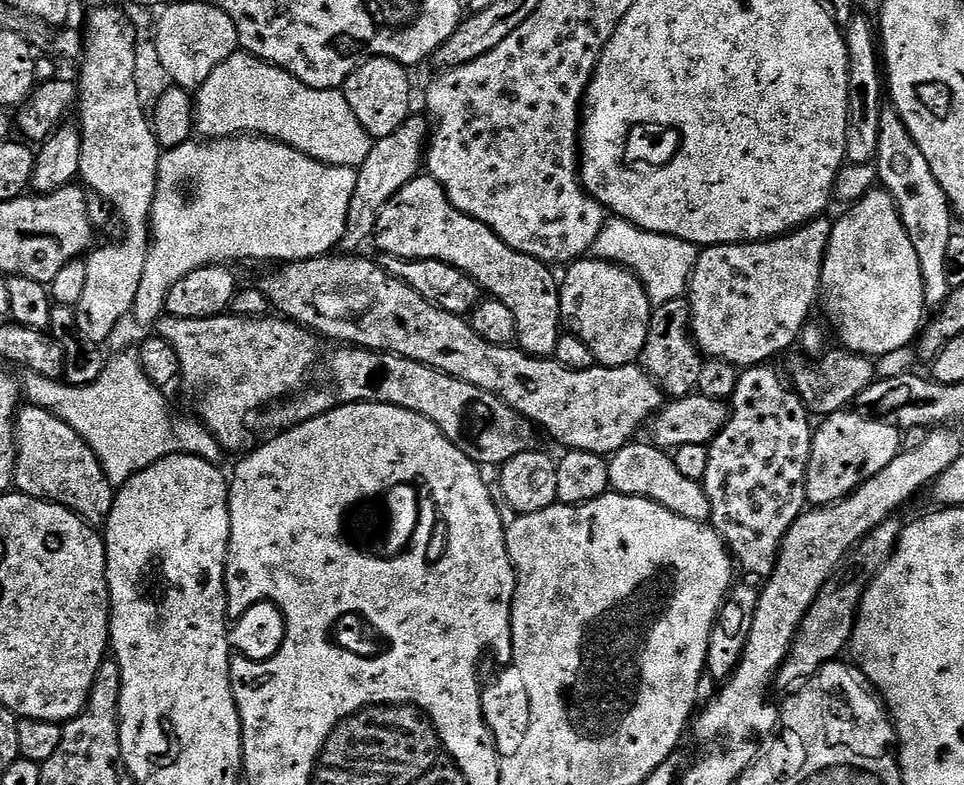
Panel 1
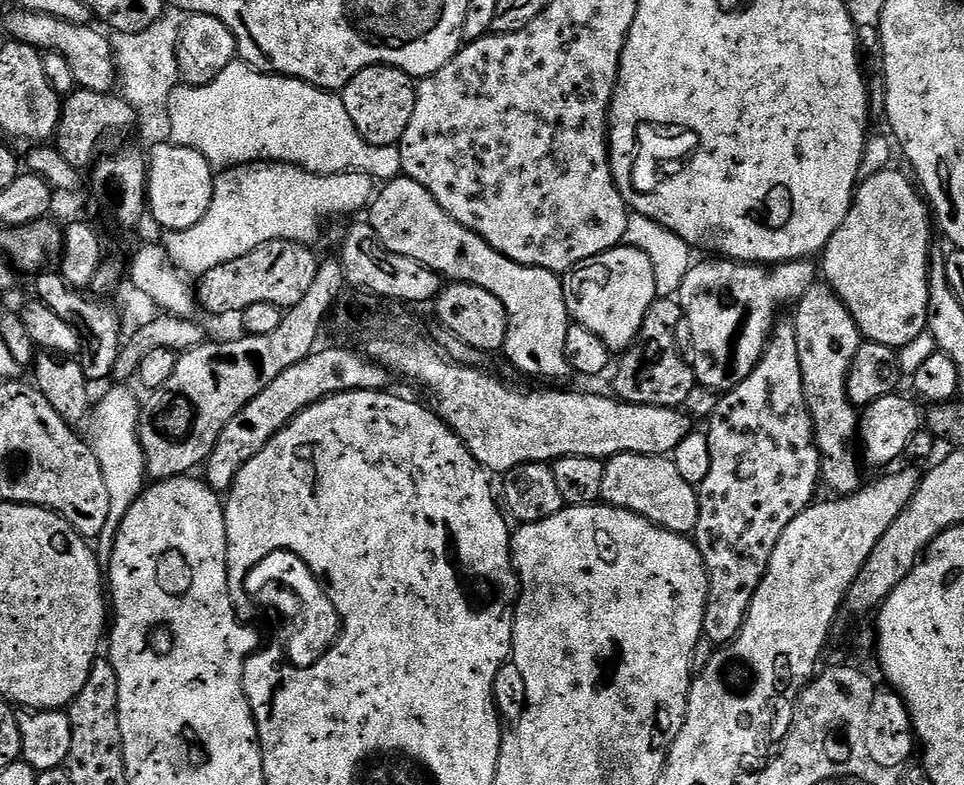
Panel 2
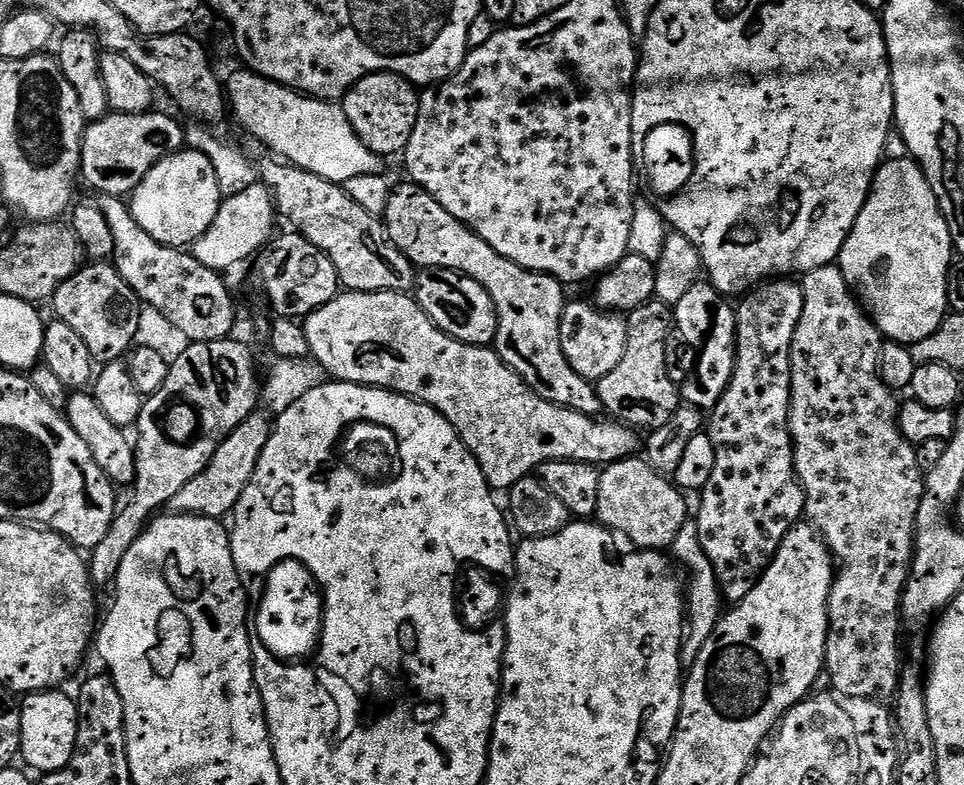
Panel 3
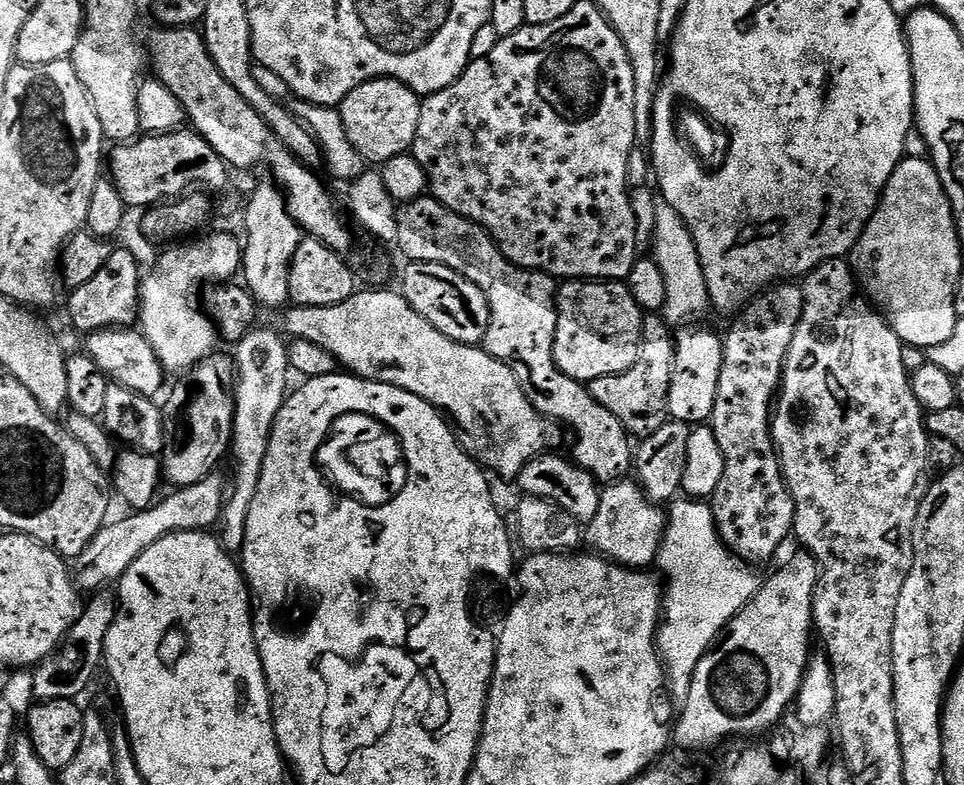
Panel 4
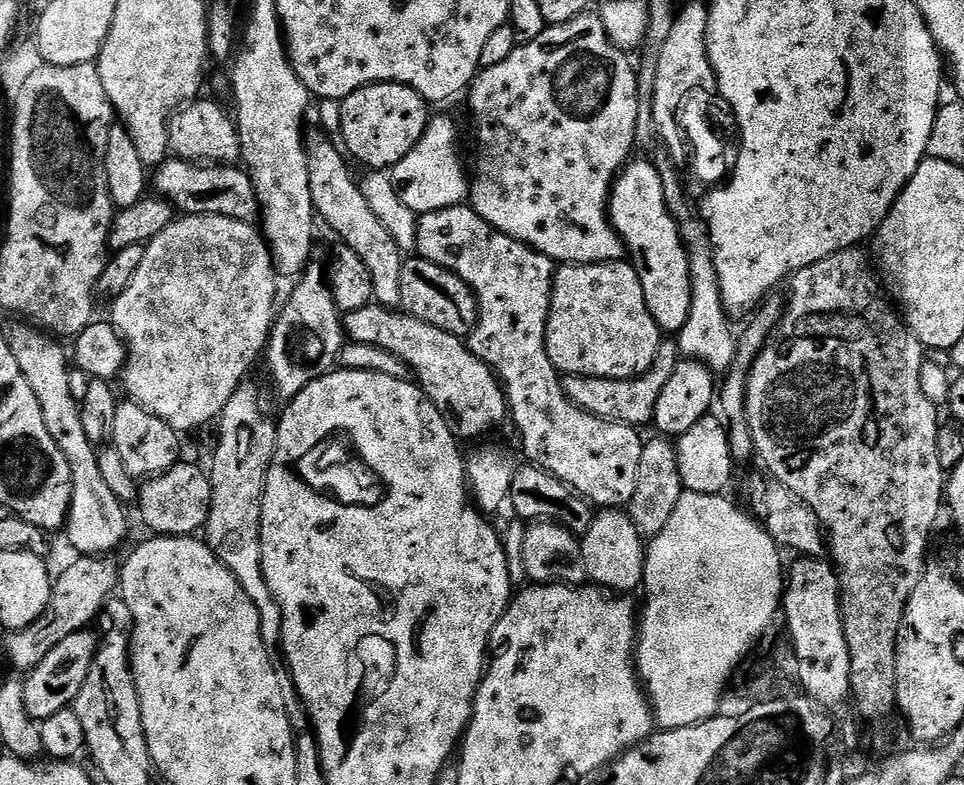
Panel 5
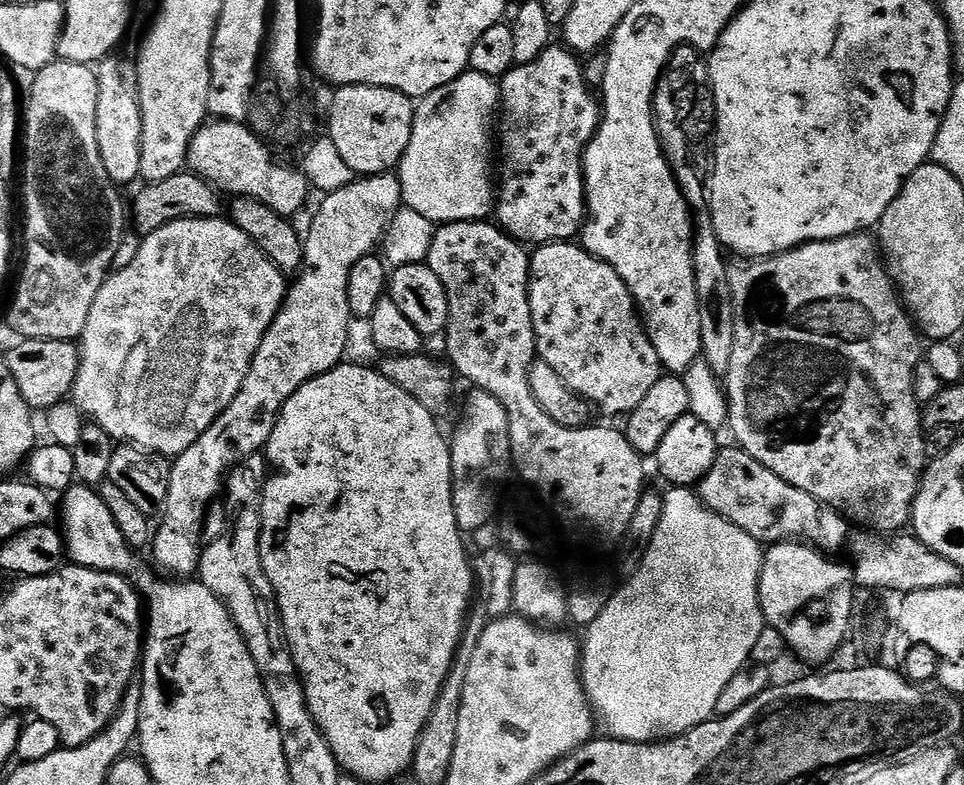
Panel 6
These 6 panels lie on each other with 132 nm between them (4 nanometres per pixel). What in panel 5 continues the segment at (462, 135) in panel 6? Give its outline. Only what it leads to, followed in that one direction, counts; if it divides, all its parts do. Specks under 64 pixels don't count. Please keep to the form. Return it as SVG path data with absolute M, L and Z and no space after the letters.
M433 115L424 125L424 132L416 145L392 165L390 179L402 206L411 212L423 214L463 205L470 190L470 180L456 153L455 122L448 116Z

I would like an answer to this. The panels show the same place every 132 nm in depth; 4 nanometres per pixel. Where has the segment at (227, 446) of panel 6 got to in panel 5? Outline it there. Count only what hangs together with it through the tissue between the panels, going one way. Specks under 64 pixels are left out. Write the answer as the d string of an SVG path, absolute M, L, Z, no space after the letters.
M314 262L309 263L296 282L296 289L289 294L284 309L281 312L279 309L278 315L271 321L270 335L267 337L268 368L272 371L272 380L287 394L301 392L308 383L316 379L323 369L320 367L323 366L324 359L332 351L333 355L342 344L342 316L332 300L322 268Z

